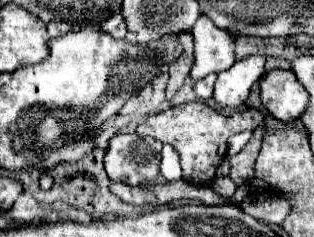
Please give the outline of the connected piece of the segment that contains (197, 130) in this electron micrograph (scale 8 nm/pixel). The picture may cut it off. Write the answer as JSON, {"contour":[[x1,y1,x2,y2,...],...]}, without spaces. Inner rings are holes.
{"contour":[[189,102,181,106,171,106,145,120,141,124,141,136,153,136,161,142,169,142,181,156,183,180,191,184,207,184,211,176,207,174,207,170,217,170,217,166,227,154,227,140,233,134,239,134,243,130,255,130,259,126,263,126,263,114,255,108,247,108,231,116,223,116,221,112,213,110,203,102]]}

